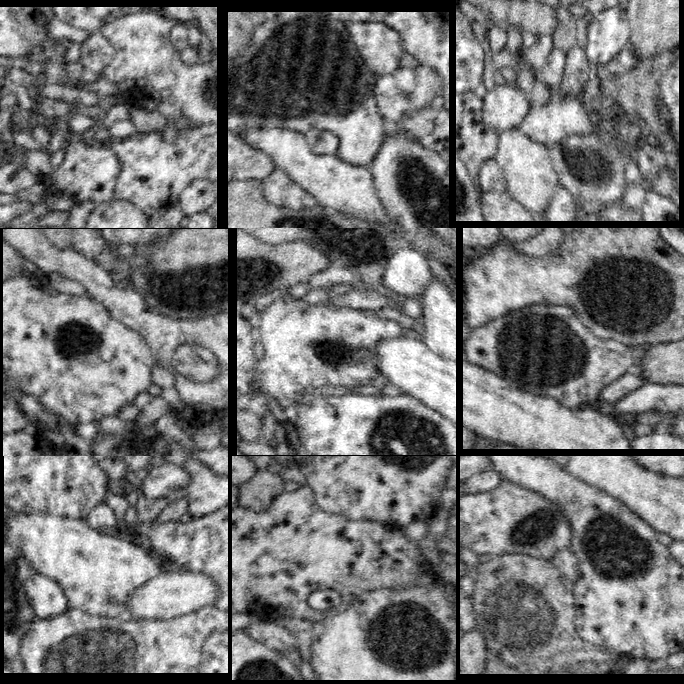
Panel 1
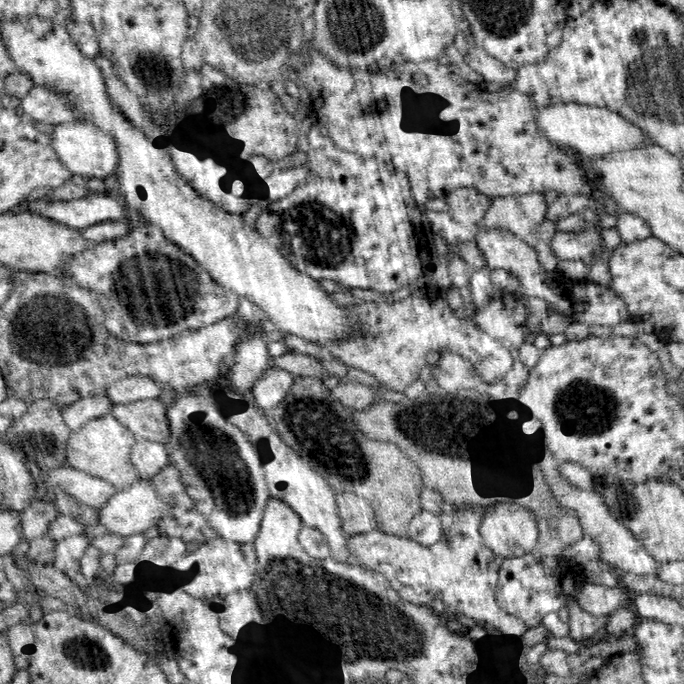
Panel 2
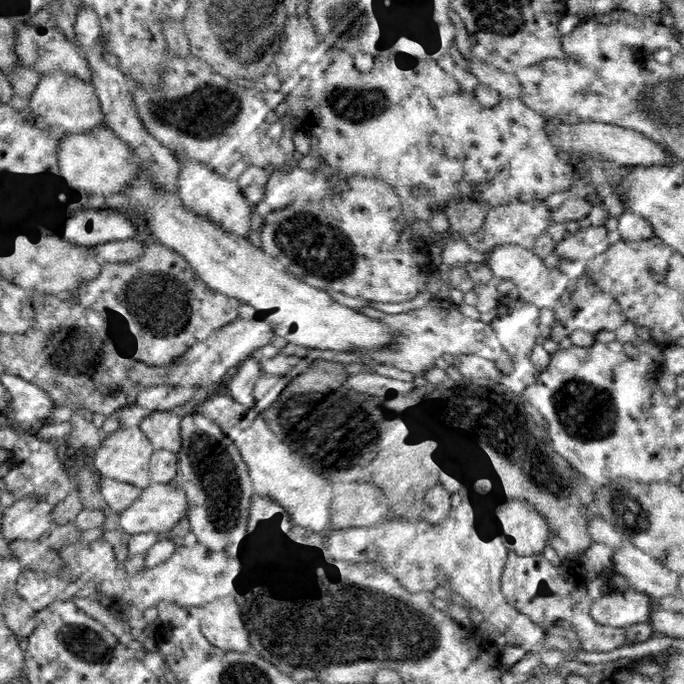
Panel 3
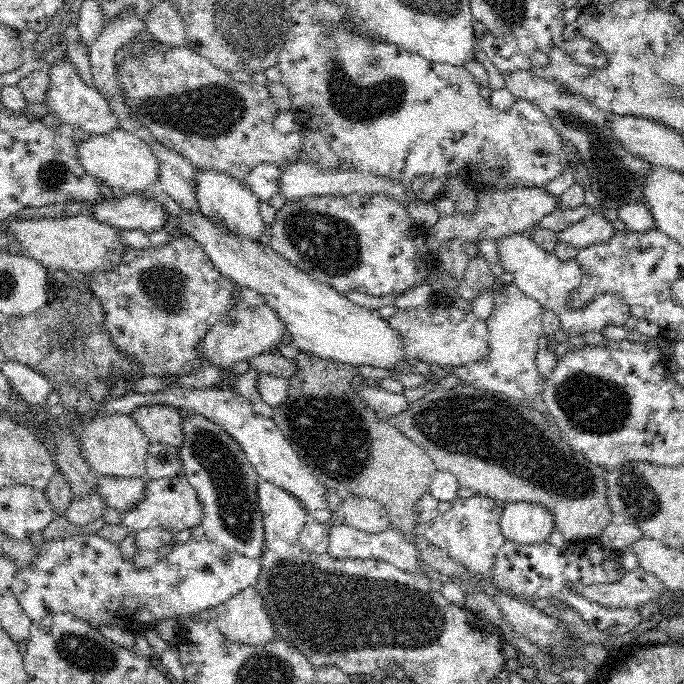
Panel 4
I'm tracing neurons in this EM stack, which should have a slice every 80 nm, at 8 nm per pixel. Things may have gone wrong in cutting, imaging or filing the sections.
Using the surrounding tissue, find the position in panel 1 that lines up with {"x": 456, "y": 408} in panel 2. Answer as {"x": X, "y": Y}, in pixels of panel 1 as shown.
{"x": 205, "y": 305}

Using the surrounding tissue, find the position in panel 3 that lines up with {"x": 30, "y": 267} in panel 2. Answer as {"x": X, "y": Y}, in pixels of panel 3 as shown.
{"x": 35, "y": 290}

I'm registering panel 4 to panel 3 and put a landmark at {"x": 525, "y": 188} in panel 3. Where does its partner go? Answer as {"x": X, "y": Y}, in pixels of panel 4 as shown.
{"x": 524, "y": 177}

